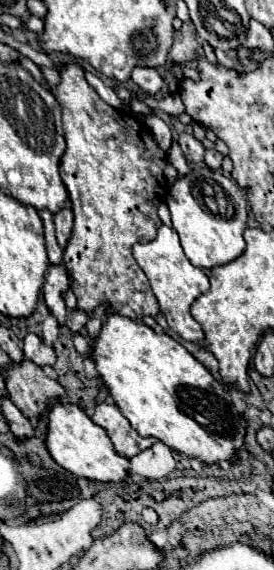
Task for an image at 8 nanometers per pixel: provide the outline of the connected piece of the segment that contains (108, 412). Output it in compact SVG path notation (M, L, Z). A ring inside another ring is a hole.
M99 403L91 415L93 423L97 423L99 427L105 427L109 439L113 439L115 451L123 457L133 457L137 453L141 453L143 449L151 447L157 439L153 437L141 437L131 425L129 421L121 415L121 411L115 405L109 403Z

